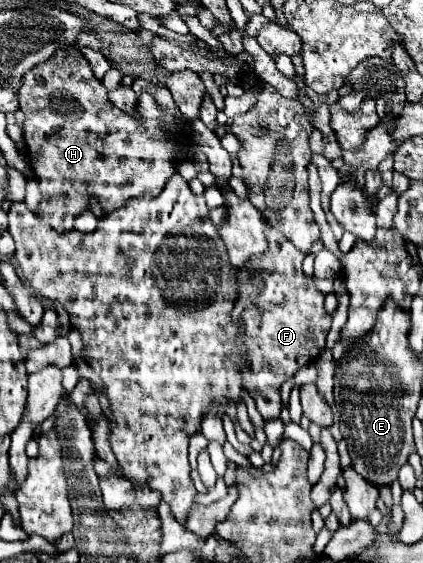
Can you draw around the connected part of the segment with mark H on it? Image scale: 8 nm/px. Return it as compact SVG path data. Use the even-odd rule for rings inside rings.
M60 48L52 60L32 68L22 78L18 96L20 108L26 117L23 134L28 162L40 180L42 190L42 202L36 208L36 214L42 214L48 224L60 232L70 228L80 212L88 210L92 198L96 198L106 212L112 212L122 208L130 198L144 196L144 192L158 194L168 178L176 174L176 146L180 144L180 132L170 128L164 130L164 108L154 100L152 94L144 92L136 102L136 116L119 110L110 102L102 82L94 78L92 70L88 68L88 60L80 56L78 48Z

